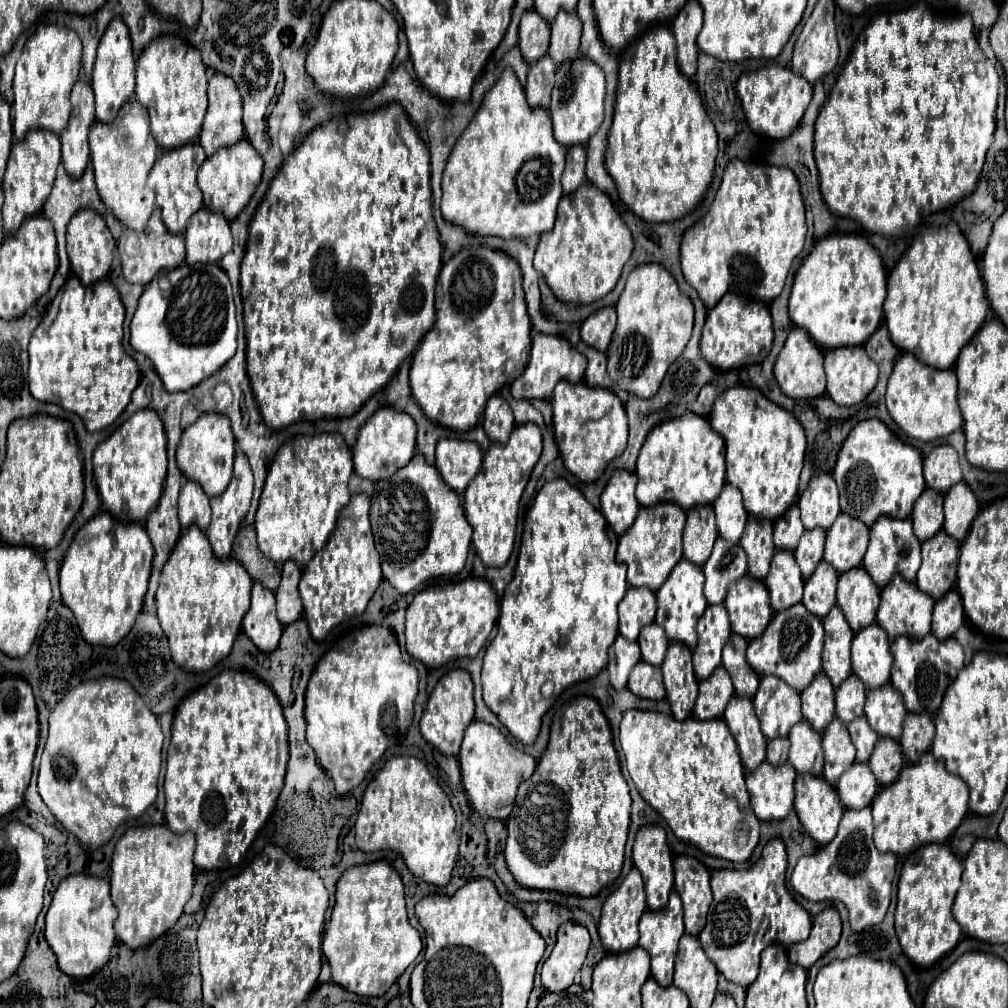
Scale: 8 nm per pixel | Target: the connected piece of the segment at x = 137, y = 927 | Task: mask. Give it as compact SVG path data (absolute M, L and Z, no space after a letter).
M166 825L128 829L116 843L110 863L110 895L118 909L114 931L128 947L144 947L166 933L182 915L194 885L194 833L172 833Z

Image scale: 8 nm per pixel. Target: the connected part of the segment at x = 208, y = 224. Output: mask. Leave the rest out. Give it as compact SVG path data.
M202 207L188 221L184 233L186 263L218 263L232 249L228 219L220 211Z

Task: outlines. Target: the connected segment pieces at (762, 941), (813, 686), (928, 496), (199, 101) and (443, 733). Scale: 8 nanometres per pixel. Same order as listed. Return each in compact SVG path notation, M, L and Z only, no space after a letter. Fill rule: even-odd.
M772 837L764 847L762 857L750 869L712 871L710 885L714 901L698 939L708 959L712 959L712 963L728 981L748 987L758 975L760 953L768 945L778 943L782 947L790 947L810 935L810 913L800 903L796 903L784 881L786 845L782 837Z
M824 671L816 673L814 681L802 691L802 715L818 733L834 719L834 687Z
M924 489L922 497L916 501L914 511L912 511L912 523L914 523L914 533L920 541L926 541L942 529L944 513L942 513L942 493L936 493L934 489Z
M162 35L150 41L136 63L136 101L148 109L152 133L162 149L178 149L198 139L208 109L206 67L190 43Z
M454 669L448 675L444 675L434 691L430 693L430 699L426 703L424 715L420 719L420 731L422 737L436 747L444 755L456 755L464 737L466 725L474 719L474 683L468 671Z

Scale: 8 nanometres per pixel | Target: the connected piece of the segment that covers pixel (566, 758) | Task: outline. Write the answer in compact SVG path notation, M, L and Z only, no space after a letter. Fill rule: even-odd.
M594 697L572 699L552 721L550 741L540 757L536 771L518 787L512 815L506 821L506 865L514 879L528 889L546 889L576 893L582 897L596 895L604 885L612 883L624 863L624 845L630 825L630 793L620 771L618 753L612 743L608 719Z

